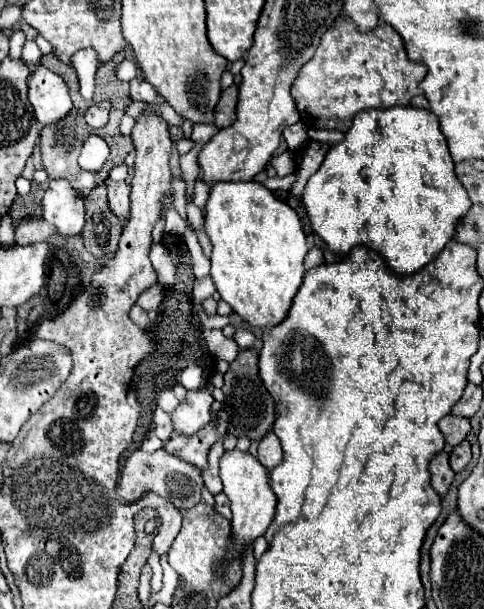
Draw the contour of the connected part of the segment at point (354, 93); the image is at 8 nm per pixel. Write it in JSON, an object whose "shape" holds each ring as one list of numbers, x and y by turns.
{"shape":[[339,16,321,38,315,56,301,68,291,94,305,126,347,132,353,116,363,110,407,106,419,94,425,72,421,62,407,58,401,34,387,24,379,24,371,34,361,34,349,18]]}

